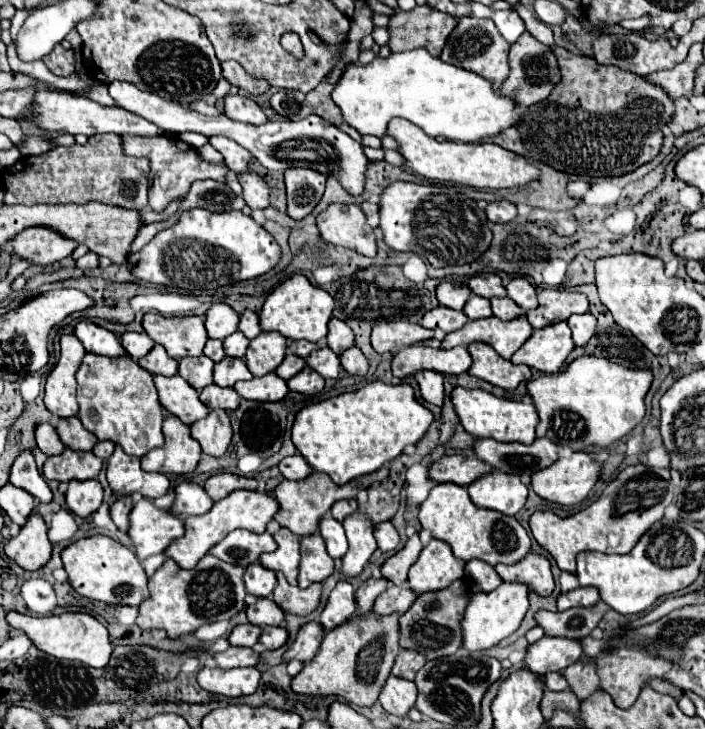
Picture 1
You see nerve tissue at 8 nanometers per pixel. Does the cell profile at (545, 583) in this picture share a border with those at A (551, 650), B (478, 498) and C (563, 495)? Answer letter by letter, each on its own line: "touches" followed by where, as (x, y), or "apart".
A: apart
B: apart
C: apart

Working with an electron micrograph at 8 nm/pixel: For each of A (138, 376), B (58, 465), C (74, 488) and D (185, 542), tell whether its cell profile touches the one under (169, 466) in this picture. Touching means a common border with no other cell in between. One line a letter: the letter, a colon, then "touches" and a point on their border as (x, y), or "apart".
A: touches (163, 438)
B: apart
C: apart
D: apart

